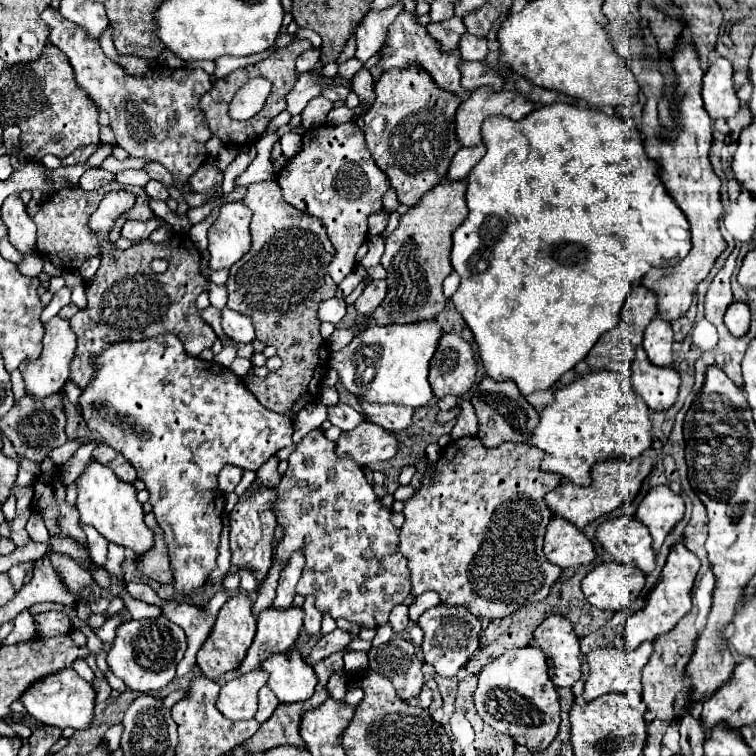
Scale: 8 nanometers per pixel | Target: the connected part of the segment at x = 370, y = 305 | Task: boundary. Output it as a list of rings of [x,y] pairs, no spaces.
[[[384,279],[372,281],[372,283],[364,289],[364,293],[356,299],[354,307],[356,307],[356,311],[358,311],[360,315],[366,315],[366,313],[370,313],[376,305],[380,305],[380,301],[384,299],[384,295],[386,295],[386,281],[384,281]]]

